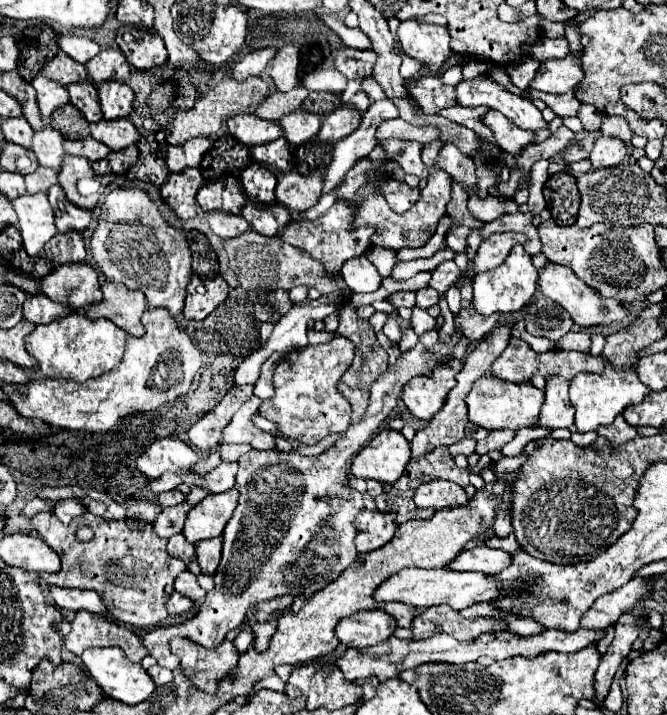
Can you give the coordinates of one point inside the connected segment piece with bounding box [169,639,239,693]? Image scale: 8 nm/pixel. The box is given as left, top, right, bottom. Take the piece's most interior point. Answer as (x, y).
(208, 667)

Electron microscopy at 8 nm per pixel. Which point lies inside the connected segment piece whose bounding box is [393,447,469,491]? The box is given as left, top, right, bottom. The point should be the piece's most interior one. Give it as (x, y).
(438, 464)

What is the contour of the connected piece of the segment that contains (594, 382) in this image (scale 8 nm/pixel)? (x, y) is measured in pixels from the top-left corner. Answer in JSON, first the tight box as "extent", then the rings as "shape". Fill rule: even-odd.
{"extent":[569,367,649,433],"shape":[[[611,367],[605,369],[603,375],[595,373],[579,373],[569,383],[569,399],[575,407],[575,427],[579,433],[597,431],[599,427],[611,425],[617,415],[623,413],[625,407],[641,403],[643,397],[649,393],[649,387],[645,387],[635,371],[613,371]]]}

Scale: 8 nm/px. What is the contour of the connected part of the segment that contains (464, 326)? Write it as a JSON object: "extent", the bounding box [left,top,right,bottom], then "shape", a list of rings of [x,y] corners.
{"extent":[455,307,499,341],"shape":[[[465,307],[455,315],[455,325],[461,327],[461,333],[469,339],[469,341],[479,341],[483,339],[487,333],[491,333],[497,327],[499,315],[477,315],[473,307]]]}

